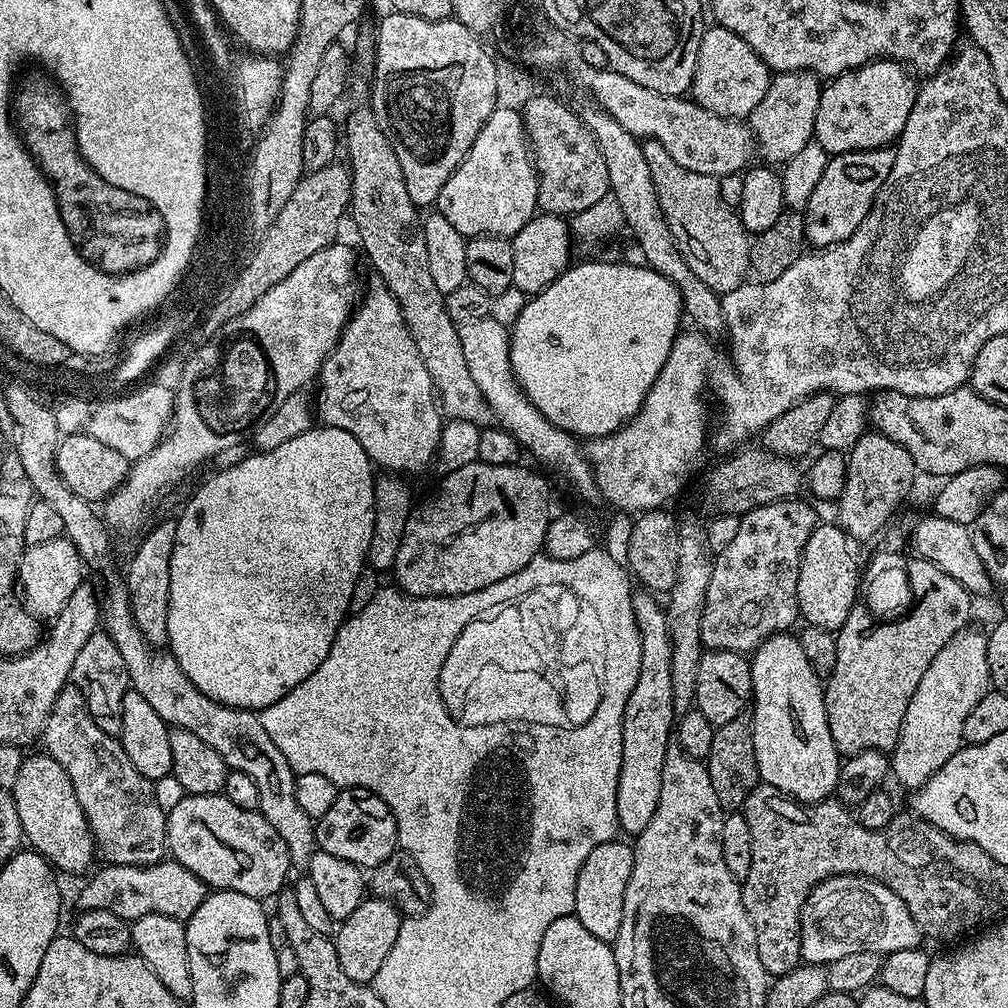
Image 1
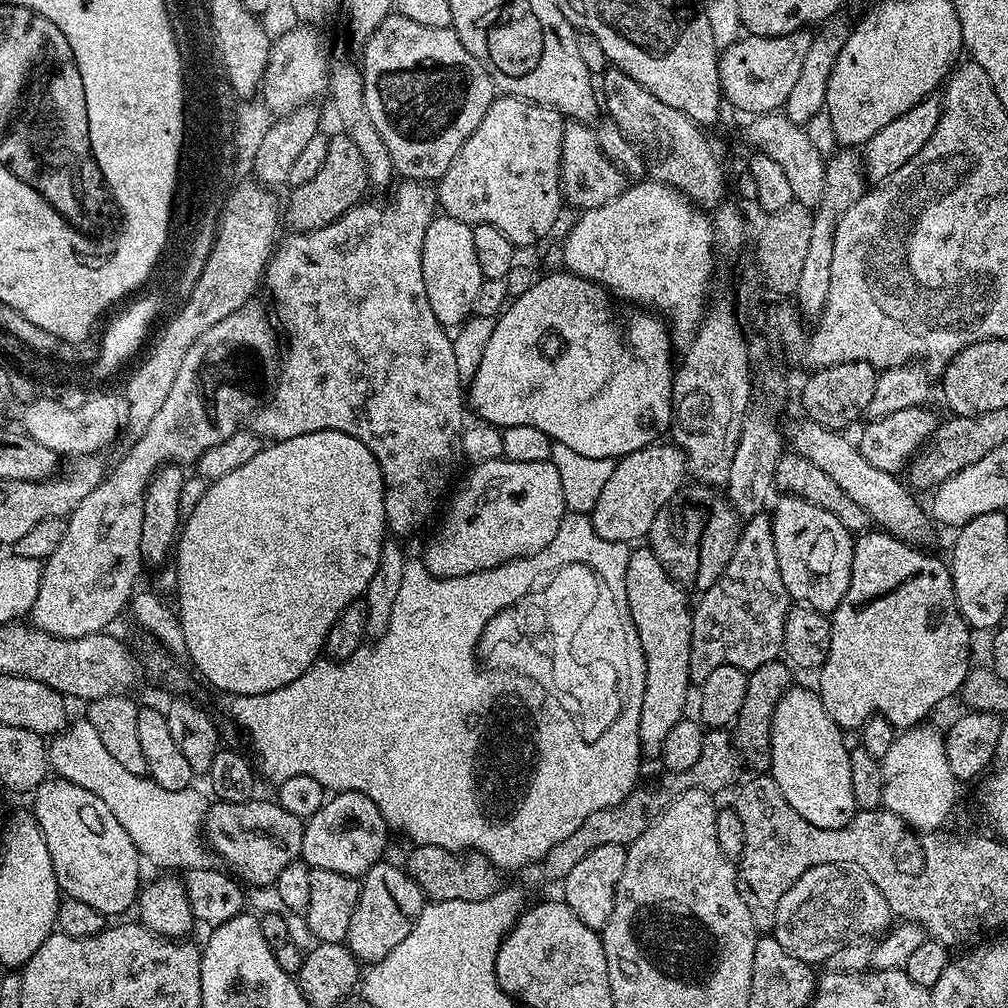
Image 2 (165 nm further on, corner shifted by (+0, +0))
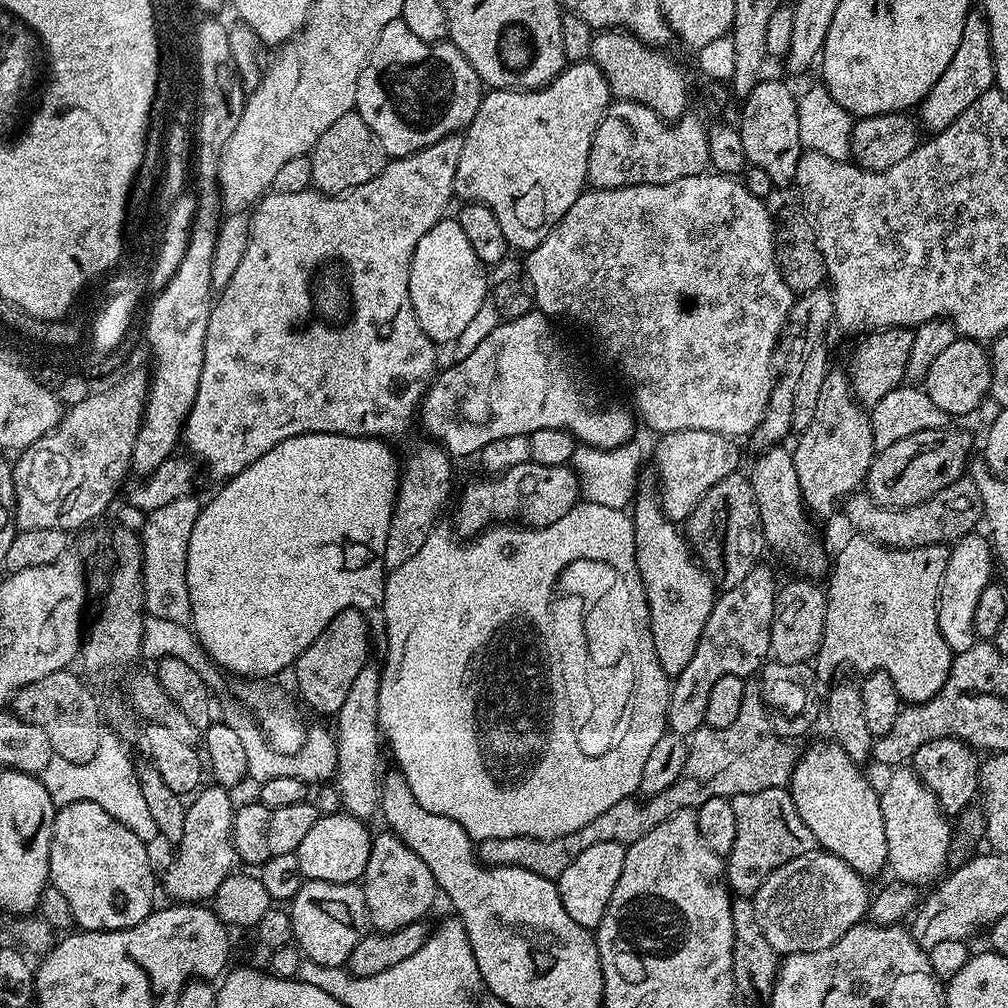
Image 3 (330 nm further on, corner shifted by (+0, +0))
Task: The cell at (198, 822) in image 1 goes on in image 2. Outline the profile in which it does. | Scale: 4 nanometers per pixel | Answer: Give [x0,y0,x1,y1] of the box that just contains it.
[202,799,305,886]

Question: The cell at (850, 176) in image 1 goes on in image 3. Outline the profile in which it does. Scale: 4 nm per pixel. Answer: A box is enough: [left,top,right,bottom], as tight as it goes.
[918,10,996,134]

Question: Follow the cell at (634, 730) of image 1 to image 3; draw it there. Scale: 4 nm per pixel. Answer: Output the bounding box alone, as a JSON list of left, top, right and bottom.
[630,491,718,678]

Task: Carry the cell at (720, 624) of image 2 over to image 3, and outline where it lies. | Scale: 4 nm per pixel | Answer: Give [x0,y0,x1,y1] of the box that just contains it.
[669,564,778,738]

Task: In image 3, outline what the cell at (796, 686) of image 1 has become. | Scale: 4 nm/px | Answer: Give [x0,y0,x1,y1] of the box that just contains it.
[790,742,888,878]

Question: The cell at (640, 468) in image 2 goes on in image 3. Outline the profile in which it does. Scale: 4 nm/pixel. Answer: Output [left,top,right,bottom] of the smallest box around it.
[656,430,741,522]

